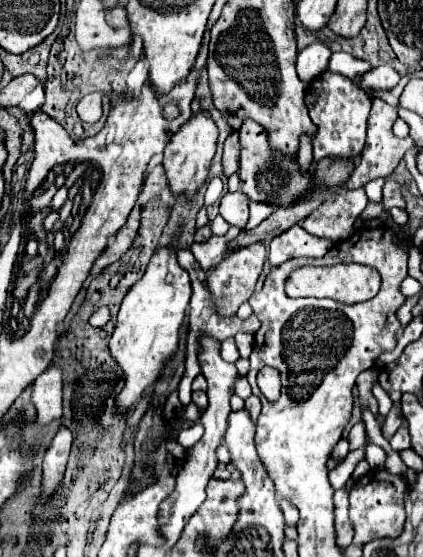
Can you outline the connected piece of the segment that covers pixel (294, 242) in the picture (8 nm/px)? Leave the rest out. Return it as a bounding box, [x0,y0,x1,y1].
[269,226,331,266]

